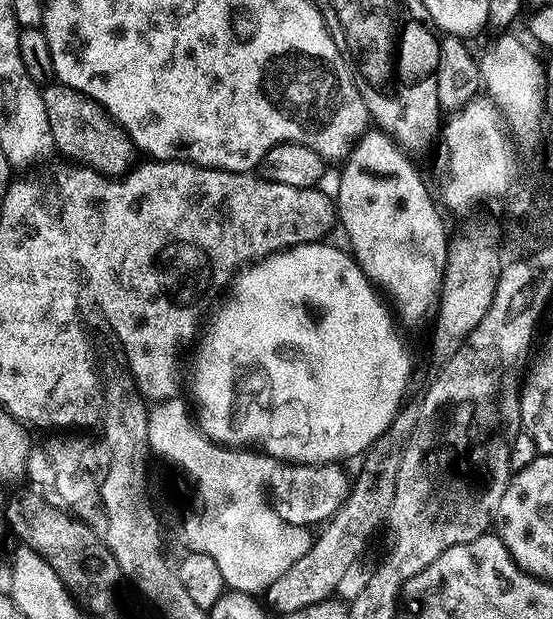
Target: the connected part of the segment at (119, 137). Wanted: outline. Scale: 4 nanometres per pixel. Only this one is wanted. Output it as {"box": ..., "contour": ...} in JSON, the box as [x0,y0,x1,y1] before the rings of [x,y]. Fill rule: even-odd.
{"box":[43,81,135,178],"contour":[[[56,81],[50,82],[44,88],[43,94],[47,105],[47,121],[51,121],[51,137],[53,138],[54,148],[59,155],[61,153],[73,160],[71,162],[74,164],[89,167],[93,171],[97,171],[109,178],[120,178],[132,168],[133,161],[131,159],[133,155],[135,156],[133,140],[109,116],[109,112],[105,108],[101,107],[91,97],[87,97],[70,87],[65,87],[62,83]]]}

